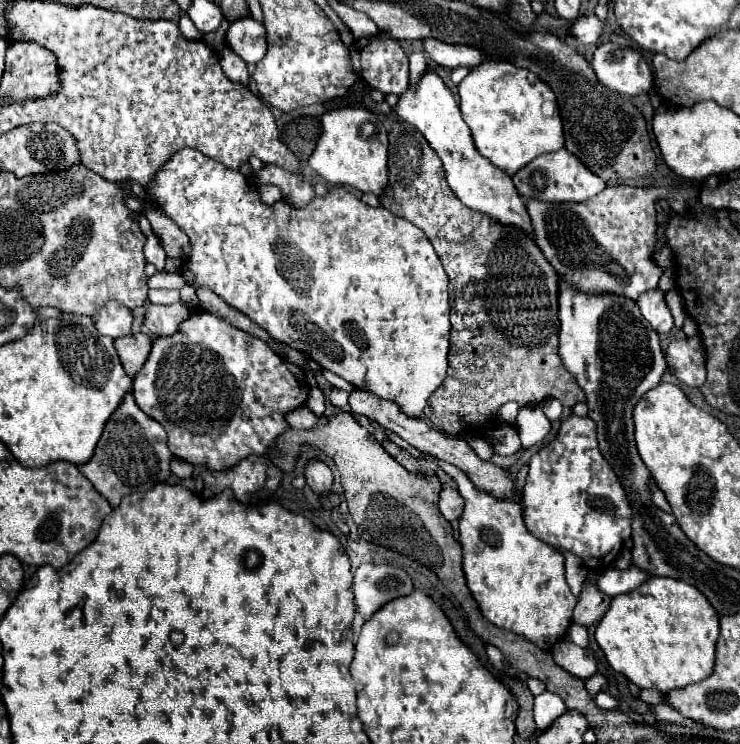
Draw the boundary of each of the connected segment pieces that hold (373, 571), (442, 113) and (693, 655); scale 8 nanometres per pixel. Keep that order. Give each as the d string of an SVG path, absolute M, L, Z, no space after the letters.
M361 564L353 574L353 600L363 620L369 620L381 606L413 592L413 580L405 570L389 564Z
M427 72L415 90L407 90L407 94L401 94L401 102L397 104L395 114L407 124L415 126L427 138L429 146L443 162L445 178L451 190L465 206L489 216L499 224L515 226L523 230L529 238L533 238L533 224L527 214L525 200L521 200L517 188L505 172L497 170L487 158L477 154L477 148L473 146L473 138L469 134L469 126L465 126L453 94L435 72Z
M649 576L639 588L615 596L595 628L609 666L639 688L669 692L701 682L713 672L719 618L707 598L675 578Z

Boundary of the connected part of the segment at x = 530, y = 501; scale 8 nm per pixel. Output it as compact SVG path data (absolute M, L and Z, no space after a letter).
M567 418L557 438L531 456L523 486L523 520L535 538L575 554L589 572L603 572L617 558L623 540L631 536L631 506L613 468L601 458L591 418Z

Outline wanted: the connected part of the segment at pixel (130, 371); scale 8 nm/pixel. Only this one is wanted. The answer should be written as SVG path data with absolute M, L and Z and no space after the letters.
M135 332L135 334L115 340L117 354L119 354L121 364L129 378L135 378L135 374L141 370L141 366L149 358L151 344L153 344L153 340L143 332Z

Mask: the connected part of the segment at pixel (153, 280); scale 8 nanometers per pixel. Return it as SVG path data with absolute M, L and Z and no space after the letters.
M155 272L149 280L147 280L149 288L183 288L185 286L185 280L179 276L179 274L169 274L169 272Z

